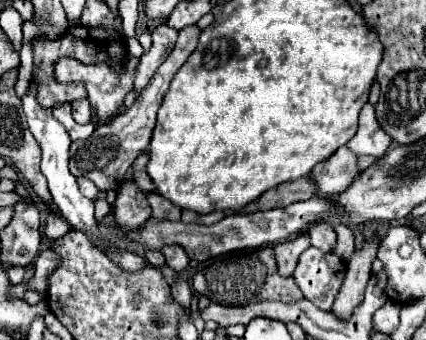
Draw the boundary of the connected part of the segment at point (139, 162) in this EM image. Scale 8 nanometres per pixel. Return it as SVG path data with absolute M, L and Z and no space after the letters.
M141 152L137 156L137 160L133 162L133 182L143 190L143 192L155 192L155 184L151 182L151 178L145 172L145 164L147 164L147 152Z

